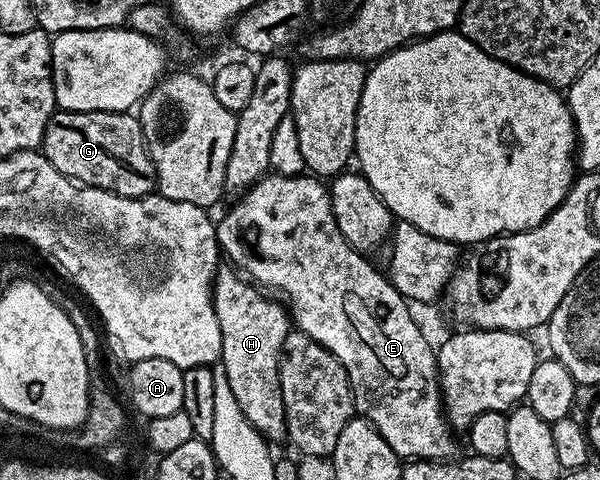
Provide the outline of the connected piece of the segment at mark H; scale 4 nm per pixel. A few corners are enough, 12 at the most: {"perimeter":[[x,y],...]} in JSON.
{"perimeter":[[233,266],[214,272],[228,385],[263,439],[287,438],[289,310]]}

